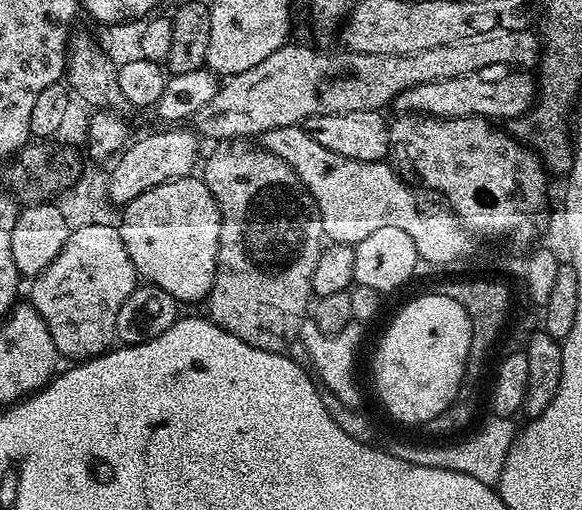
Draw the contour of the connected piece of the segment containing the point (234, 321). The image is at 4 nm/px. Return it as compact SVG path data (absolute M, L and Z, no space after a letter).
M239 138L231 142L221 143L217 148L220 149L209 160L207 157L202 164L202 179L204 184L210 190L210 194L214 194L214 198L220 204L218 264L216 265L214 286L210 290L206 301L206 307L208 307L209 312L207 312L207 315L216 323L216 327L234 334L242 344L249 344L256 349L266 350L267 352L284 352L287 349L287 344L293 343L295 345L297 343L300 327L302 327L310 312L310 301L313 299L312 279L314 278L314 266L318 266L320 251L326 247L326 237L320 211L314 202L314 198L306 190L304 183L298 178L298 174L294 174L294 170L290 170L290 166L286 166L286 162L282 162L282 158L270 154L259 143Z

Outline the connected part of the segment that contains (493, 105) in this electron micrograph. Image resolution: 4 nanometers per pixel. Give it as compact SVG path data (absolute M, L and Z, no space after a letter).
M495 64L489 68L483 68L470 74L462 74L458 78L446 78L418 84L413 88L407 88L394 99L394 108L400 114L423 114L434 116L444 122L454 122L463 116L483 116L493 122L507 122L518 116L524 115L536 102L538 95L538 84L533 73L528 70L506 70L505 65Z

